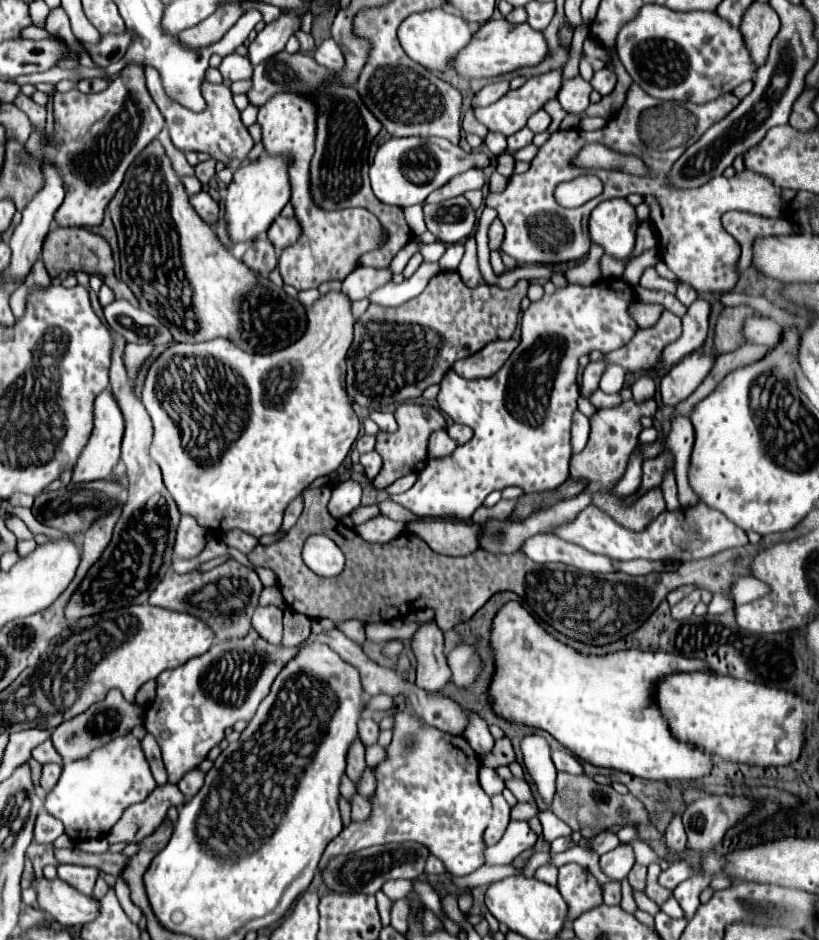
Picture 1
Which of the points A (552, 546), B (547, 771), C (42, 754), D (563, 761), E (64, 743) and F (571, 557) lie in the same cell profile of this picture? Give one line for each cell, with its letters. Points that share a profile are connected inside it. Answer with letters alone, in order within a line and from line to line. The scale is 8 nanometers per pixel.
A F
B
C
D
E

